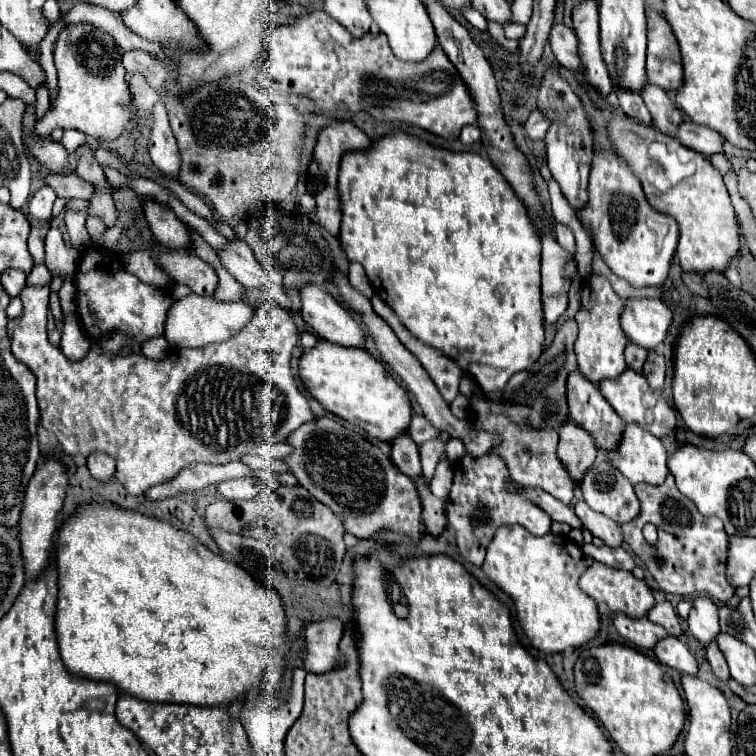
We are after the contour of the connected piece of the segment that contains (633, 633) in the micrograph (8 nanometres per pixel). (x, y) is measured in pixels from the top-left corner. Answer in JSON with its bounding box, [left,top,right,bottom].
[613,614,667,650]

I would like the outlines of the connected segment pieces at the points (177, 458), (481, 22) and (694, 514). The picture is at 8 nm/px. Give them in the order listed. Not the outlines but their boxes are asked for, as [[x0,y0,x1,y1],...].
[[11,286,315,496],[463,8,489,32],[621,474,735,604]]

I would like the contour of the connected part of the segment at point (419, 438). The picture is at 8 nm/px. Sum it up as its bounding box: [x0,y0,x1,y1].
[409,414,439,444]

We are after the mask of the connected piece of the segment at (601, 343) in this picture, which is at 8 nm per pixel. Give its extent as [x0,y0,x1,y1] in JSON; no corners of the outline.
[575,274,627,384]

